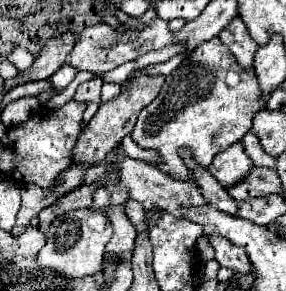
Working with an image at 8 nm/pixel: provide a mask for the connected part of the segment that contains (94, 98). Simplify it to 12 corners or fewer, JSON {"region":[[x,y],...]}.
{"region":[[93,77],[77,87],[73,99],[87,103],[85,121],[101,105],[101,77]]}

